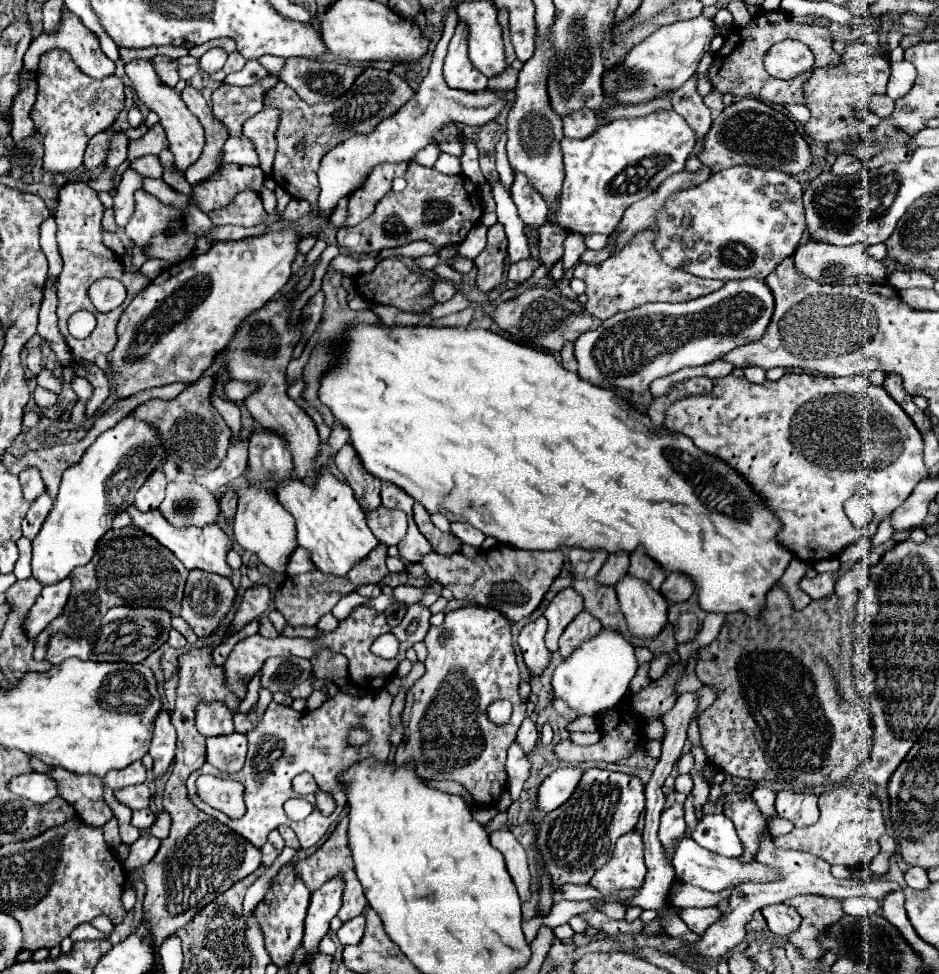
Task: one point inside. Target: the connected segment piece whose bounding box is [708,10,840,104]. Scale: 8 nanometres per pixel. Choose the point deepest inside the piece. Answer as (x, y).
(737, 68)

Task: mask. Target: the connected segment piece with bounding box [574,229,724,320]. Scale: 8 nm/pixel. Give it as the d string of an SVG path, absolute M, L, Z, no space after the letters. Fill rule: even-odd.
M648 229L636 234L620 254L612 254L606 262L602 264L584 264L578 262L574 266L574 278L584 280L586 284L586 310L600 318L606 320L614 316L616 312L622 310L632 310L636 306L642 306L646 302L686 302L686 300L696 300L700 296L706 296L710 292L716 292L724 282L722 280L704 280L704 278L694 278L692 274L670 268L660 260L660 254L652 250L652 238L655 238L656 231ZM678 284L680 290L672 290L672 286Z

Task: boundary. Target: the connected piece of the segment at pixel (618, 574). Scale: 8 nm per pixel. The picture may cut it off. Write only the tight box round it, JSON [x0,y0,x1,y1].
[596,552,628,586]

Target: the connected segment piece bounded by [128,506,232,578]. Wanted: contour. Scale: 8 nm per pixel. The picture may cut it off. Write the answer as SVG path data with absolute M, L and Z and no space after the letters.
M134 506L128 508L130 516L132 516L132 522L144 530L146 534L150 534L152 538L156 538L162 546L166 546L170 552L174 552L178 556L178 560L188 568L188 570L194 570L194 568L200 568L200 570L206 570L206 572L212 572L212 574L220 574L220 576L226 576L230 578L232 576L232 568L228 566L226 562L226 556L228 552L232 550L232 540L224 534L224 530L218 526L218 524L212 524L212 526L204 526L204 528L196 528L196 526L184 526L184 528L174 528L172 524L166 522L166 518L158 512L158 510L152 510L152 512L140 512L136 510Z

